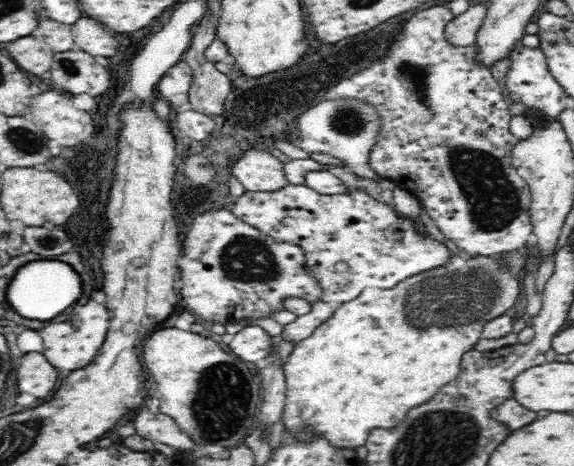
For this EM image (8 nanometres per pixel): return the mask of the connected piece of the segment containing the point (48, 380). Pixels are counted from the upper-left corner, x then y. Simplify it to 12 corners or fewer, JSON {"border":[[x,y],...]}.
{"border":[[41,352],[17,364],[17,386],[36,398],[53,392],[59,372]]}

